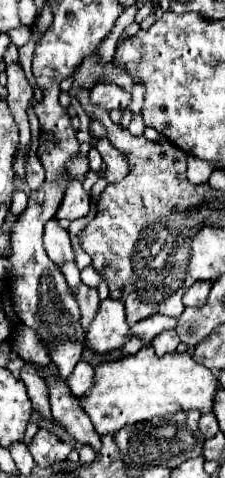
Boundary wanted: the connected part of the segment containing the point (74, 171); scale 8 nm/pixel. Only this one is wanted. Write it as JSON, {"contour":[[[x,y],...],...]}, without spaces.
{"contour":[[[77,156],[75,160],[69,162],[69,178],[77,178],[77,180],[83,180],[83,176],[89,172],[89,164],[87,164],[87,158],[83,156]]]}

